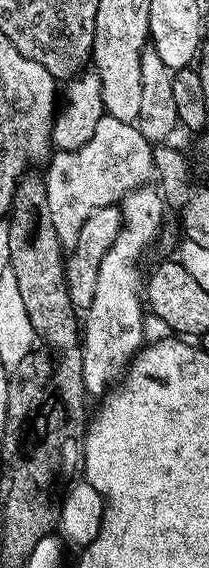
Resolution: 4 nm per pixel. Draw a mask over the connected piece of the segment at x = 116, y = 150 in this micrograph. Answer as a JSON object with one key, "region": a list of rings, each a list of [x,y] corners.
{"region":[[[106,114],[95,125],[95,134],[92,135],[91,141],[87,141],[87,145],[83,145],[83,149],[52,152],[44,168],[46,171],[43,171],[43,178],[47,189],[47,202],[51,205],[51,221],[55,221],[55,233],[59,233],[62,248],[76,247],[83,225],[87,225],[87,221],[95,212],[120,204],[136,187],[144,187],[154,178],[153,148],[154,144],[145,139],[141,130],[134,124],[124,123]]]}

